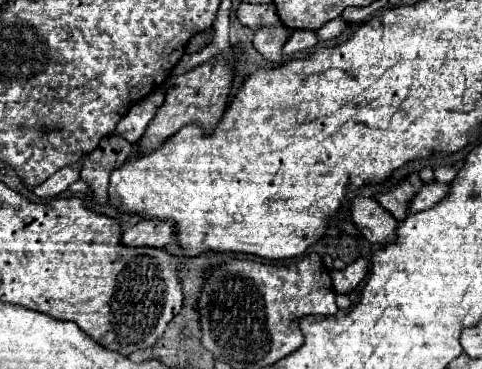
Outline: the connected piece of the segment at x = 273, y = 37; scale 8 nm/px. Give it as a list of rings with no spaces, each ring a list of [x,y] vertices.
[[[278,28],[276,32],[274,30],[270,30],[270,32],[258,30],[256,36],[254,36],[256,50],[264,58],[268,58],[268,62],[272,62],[274,66],[278,66],[278,64],[284,62],[284,56],[282,56],[282,46],[286,42],[284,40],[284,32],[286,32],[286,28]]]

